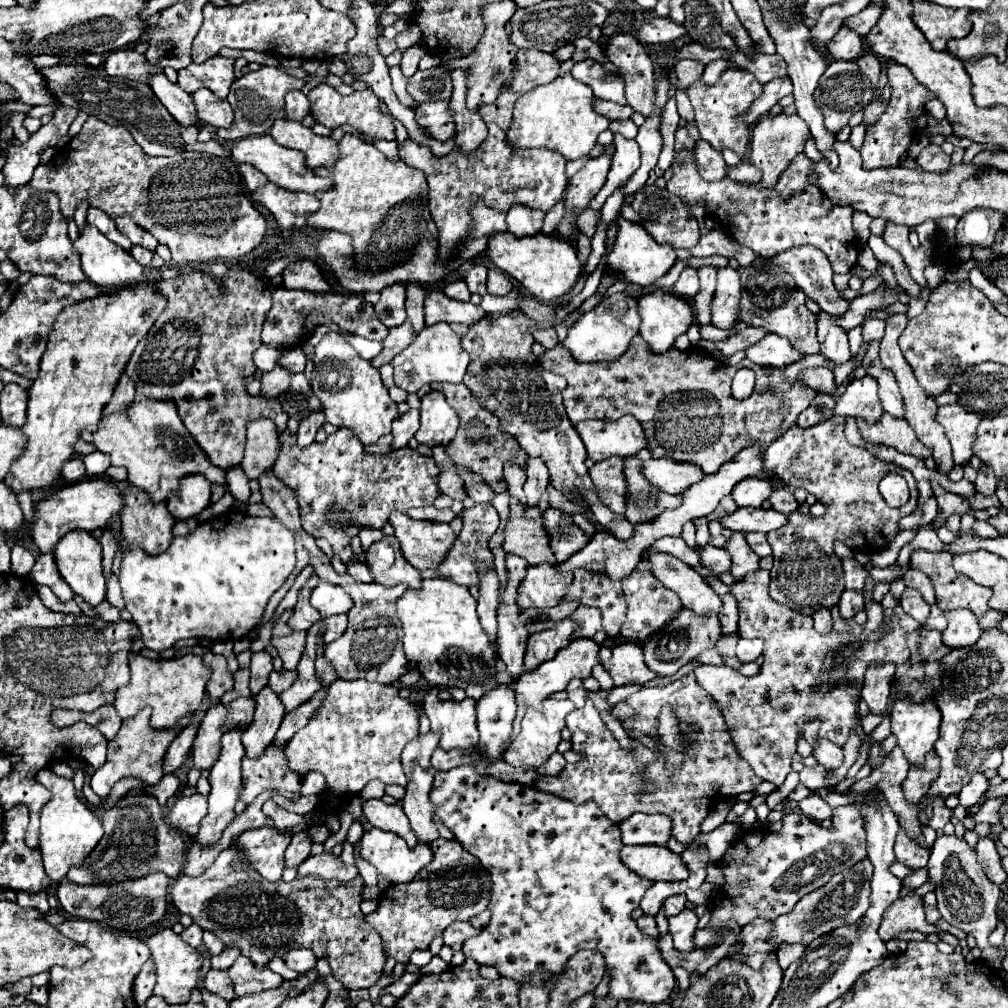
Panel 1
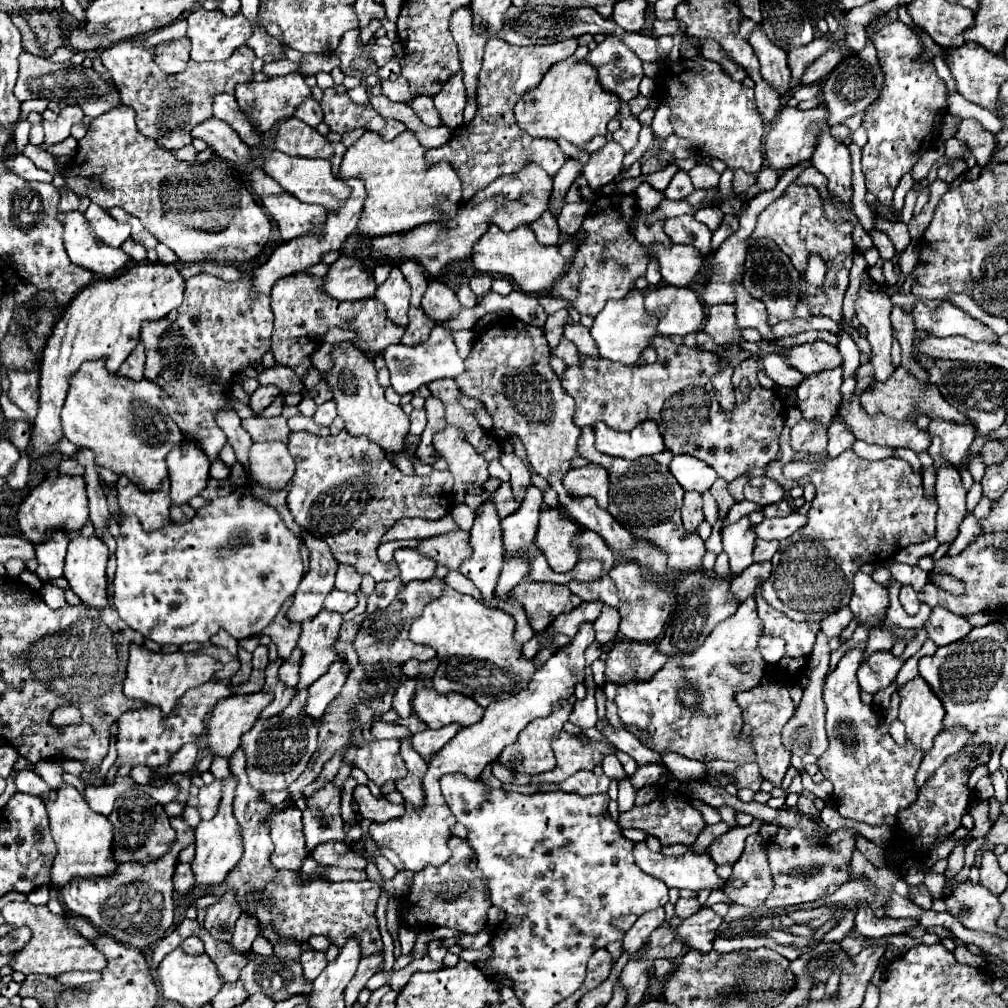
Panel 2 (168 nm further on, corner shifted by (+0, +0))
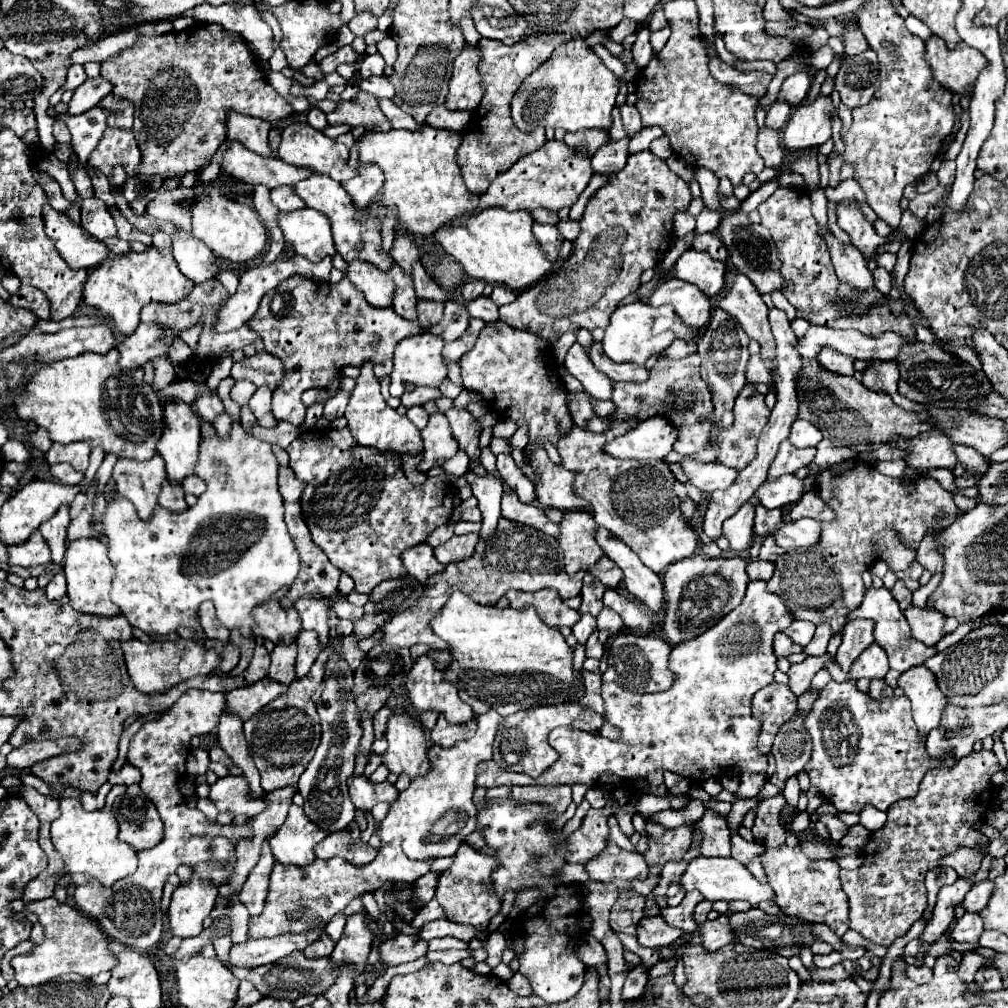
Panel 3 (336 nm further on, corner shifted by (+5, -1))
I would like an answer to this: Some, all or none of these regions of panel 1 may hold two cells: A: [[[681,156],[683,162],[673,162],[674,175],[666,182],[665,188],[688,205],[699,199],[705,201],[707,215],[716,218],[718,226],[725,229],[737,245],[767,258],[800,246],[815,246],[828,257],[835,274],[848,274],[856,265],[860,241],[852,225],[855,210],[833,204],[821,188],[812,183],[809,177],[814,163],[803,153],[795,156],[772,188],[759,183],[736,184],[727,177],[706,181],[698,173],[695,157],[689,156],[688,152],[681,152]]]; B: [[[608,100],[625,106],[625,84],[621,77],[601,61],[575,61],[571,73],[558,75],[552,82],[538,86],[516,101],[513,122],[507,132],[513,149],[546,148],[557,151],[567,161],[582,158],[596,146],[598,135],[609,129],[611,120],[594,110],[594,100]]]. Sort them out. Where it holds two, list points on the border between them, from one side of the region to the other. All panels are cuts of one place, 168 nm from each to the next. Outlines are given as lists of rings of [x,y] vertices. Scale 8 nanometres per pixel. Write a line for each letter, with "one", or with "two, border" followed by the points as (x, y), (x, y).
A: one
B: two, border (570, 74), (585, 83), (591, 89), (595, 98)

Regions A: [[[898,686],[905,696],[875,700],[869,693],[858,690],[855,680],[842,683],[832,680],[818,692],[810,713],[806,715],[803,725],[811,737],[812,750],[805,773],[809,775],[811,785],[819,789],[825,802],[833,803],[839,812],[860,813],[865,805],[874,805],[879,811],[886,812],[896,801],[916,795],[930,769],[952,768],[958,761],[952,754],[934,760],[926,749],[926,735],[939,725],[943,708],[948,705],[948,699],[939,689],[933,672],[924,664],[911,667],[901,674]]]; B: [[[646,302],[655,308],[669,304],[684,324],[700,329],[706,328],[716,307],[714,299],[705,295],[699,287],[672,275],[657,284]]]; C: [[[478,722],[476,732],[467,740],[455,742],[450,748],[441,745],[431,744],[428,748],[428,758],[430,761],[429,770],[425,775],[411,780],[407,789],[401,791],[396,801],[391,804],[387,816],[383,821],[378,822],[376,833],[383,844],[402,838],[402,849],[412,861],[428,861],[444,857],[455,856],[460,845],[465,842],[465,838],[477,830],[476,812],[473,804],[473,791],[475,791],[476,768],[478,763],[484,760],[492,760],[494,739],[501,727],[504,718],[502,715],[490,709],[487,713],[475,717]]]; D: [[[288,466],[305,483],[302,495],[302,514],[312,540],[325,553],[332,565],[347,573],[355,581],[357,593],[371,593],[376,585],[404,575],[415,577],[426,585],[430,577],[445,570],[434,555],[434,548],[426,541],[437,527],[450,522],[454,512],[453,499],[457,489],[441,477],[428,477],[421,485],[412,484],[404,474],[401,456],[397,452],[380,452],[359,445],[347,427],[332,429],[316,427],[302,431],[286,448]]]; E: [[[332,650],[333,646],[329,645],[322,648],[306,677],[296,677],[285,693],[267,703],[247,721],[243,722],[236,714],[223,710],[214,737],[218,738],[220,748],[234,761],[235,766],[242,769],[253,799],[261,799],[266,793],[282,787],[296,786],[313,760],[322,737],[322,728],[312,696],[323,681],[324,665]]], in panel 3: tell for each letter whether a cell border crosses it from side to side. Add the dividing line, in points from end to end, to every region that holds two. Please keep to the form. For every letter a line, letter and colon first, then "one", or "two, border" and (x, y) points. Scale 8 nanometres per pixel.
A: two, border (905, 695), (910, 704), (914, 725), (918, 732), (925, 737)
B: one
C: one
D: two, border (425, 542), (415, 544), (401, 554), (402, 564), (408, 573)
E: two, border (244, 722), (243, 734), (251, 759), (259, 773), (259, 784), (264, 794)

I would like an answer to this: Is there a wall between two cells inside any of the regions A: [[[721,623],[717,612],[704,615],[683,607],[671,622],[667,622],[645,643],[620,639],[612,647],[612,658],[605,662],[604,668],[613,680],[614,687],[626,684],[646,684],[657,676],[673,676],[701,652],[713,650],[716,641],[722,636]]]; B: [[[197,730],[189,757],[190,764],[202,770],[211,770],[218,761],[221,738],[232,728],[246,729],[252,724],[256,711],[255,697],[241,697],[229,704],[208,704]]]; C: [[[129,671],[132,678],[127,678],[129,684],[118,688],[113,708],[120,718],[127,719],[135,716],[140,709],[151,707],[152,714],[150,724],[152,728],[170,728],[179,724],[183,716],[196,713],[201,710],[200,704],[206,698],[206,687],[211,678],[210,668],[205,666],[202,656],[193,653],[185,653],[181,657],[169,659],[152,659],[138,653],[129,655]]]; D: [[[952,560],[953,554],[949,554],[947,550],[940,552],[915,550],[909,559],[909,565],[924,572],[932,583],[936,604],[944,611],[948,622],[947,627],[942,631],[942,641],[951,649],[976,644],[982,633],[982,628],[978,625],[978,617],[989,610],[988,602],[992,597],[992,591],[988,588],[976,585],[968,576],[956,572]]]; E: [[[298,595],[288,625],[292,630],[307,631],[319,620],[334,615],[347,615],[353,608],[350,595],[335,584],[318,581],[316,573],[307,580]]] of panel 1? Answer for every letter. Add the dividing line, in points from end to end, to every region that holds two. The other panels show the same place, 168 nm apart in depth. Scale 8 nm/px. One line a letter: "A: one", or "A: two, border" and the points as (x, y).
A: two, border (642, 644), (645, 663), (657, 675)
B: one
C: one
D: two, border (944, 611), (964, 607), (977, 617)
E: two, border (318, 581), (311, 592), (309, 601), (322, 618)

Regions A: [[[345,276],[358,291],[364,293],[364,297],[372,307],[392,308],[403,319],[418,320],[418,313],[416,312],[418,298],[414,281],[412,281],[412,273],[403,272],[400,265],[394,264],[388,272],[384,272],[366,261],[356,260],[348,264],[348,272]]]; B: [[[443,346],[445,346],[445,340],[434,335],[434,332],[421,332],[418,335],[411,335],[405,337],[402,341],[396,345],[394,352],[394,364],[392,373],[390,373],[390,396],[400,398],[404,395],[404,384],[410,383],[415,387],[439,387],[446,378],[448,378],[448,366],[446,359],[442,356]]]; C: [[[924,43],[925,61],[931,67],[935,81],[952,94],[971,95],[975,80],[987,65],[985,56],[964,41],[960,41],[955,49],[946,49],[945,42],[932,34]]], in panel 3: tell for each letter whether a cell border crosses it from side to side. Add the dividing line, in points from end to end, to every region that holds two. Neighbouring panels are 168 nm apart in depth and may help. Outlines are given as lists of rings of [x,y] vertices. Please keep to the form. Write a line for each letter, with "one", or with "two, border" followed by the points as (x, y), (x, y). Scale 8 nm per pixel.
A: two, border (388, 272), (394, 283), (394, 293), (391, 297), (392, 307)
B: one
C: one

